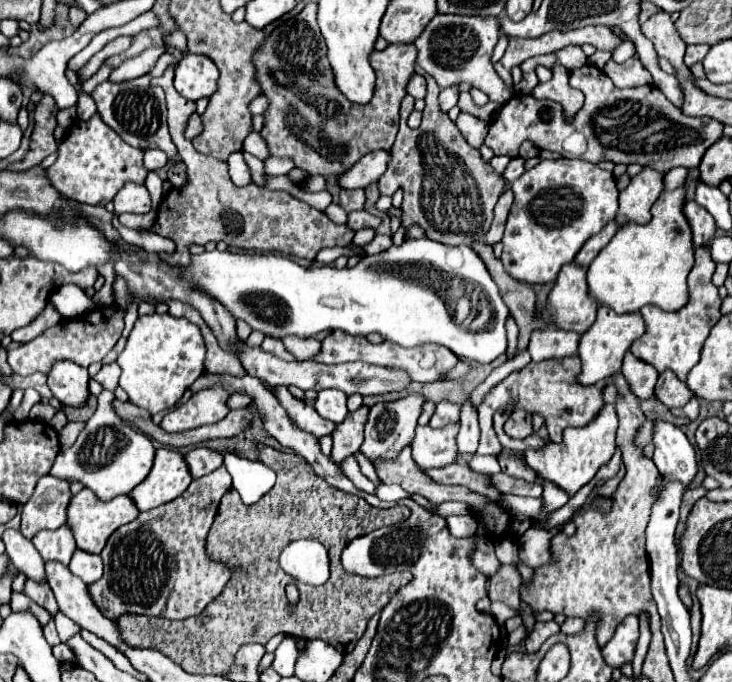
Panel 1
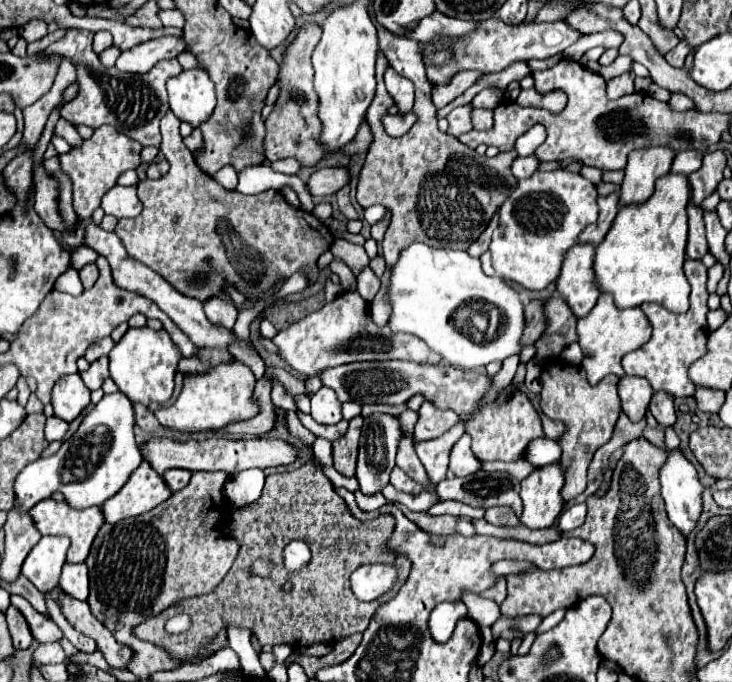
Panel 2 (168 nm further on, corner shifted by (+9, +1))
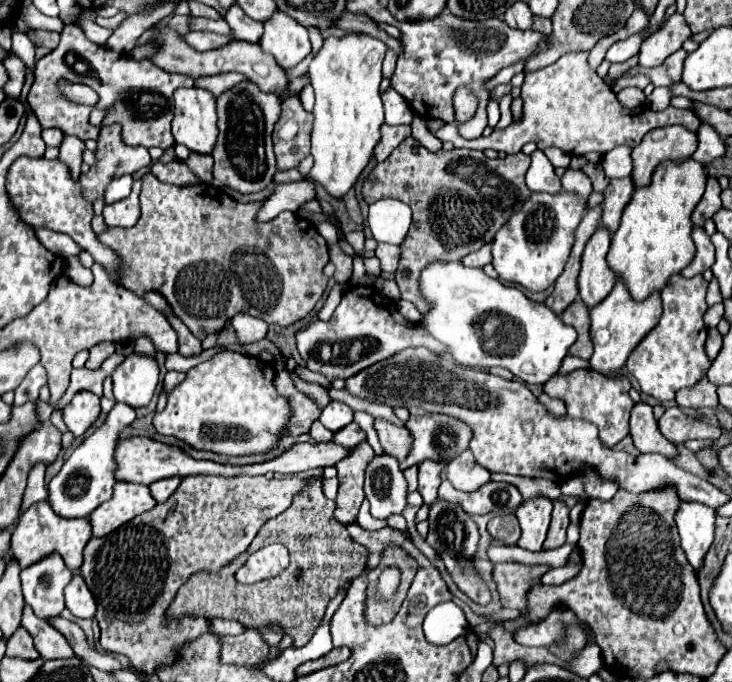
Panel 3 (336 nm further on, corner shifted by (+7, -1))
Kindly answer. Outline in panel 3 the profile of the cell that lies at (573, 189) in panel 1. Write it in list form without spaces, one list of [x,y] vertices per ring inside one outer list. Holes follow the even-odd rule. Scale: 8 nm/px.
[[[560,189],[558,193],[534,191],[524,201],[520,211],[516,211],[494,237],[492,265],[498,271],[500,279],[508,283],[518,283],[528,291],[548,289],[564,271],[564,265],[574,243],[574,231],[580,225],[586,211],[588,203],[584,201],[584,197],[572,191],[566,189]]]

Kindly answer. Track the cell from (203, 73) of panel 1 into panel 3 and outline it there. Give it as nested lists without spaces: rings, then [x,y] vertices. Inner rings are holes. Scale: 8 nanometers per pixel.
[[[178,87],[174,105],[174,141],[196,153],[212,153],[218,135],[214,95],[200,87]]]

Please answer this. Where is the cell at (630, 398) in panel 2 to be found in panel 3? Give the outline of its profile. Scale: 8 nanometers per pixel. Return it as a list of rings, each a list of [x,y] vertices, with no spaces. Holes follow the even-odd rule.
[[[638,401],[632,407],[630,437],[636,449],[640,449],[642,453],[662,453],[670,459],[672,455],[676,455],[674,445],[668,439],[664,439],[664,435],[660,433],[658,423],[654,421],[654,415],[652,415],[652,407],[644,401]]]

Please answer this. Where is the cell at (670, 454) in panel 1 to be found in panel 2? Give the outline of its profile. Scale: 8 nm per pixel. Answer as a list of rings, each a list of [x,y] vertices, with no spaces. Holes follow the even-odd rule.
[[[674,449],[672,453],[668,453],[668,461],[666,465],[662,465],[660,469],[660,483],[662,483],[662,499],[666,503],[666,513],[668,519],[672,521],[672,525],[684,535],[684,539],[692,533],[692,529],[696,527],[700,513],[702,513],[702,483],[698,481],[698,473],[694,469],[694,465],[690,461],[686,461],[686,457],[682,455],[680,449]]]

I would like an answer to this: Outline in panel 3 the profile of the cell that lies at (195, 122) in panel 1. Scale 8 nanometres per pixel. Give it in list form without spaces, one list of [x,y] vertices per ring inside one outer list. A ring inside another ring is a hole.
[[[192,153],[186,159],[186,165],[190,167],[190,171],[204,183],[212,183],[212,157],[210,155],[202,155],[202,153]]]

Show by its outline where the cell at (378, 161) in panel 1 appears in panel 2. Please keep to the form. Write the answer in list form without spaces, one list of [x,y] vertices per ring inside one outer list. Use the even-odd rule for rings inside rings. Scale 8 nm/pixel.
[[[334,167],[334,169],[318,169],[316,173],[310,175],[306,187],[310,195],[332,195],[340,191],[348,183],[348,171],[344,167]]]

